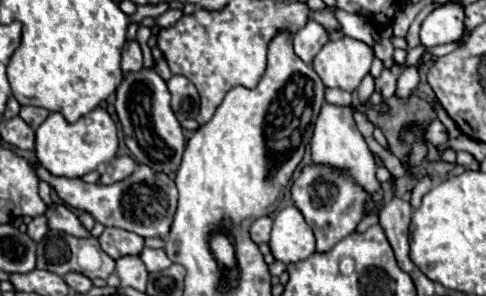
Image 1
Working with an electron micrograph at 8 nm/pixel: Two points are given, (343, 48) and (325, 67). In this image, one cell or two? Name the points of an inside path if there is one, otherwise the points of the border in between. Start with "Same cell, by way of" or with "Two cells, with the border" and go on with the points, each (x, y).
Same cell, by way of (337, 61)

